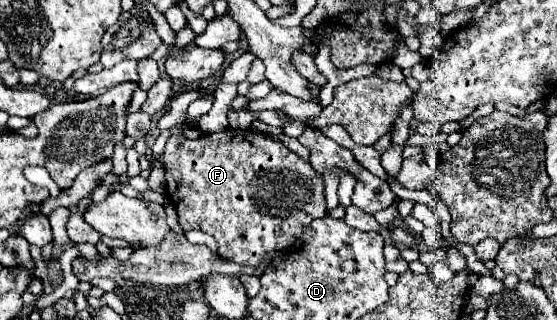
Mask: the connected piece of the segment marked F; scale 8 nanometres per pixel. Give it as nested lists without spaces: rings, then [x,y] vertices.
[[[226,130],[206,134],[198,140],[186,136],[170,136],[164,148],[166,170],[166,194],[174,202],[180,226],[188,230],[202,230],[216,238],[218,256],[232,260],[240,266],[258,268],[264,254],[272,250],[284,250],[302,234],[304,226],[312,220],[326,216],[324,184],[320,174],[306,164],[298,154],[288,150],[282,142],[250,130]]]

